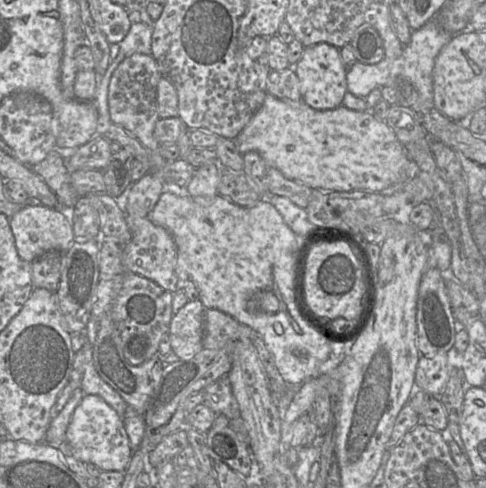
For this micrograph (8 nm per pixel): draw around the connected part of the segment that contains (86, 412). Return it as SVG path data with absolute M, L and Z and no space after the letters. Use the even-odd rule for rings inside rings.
M84 395L72 414L66 439L77 460L93 463L102 471L125 472L133 454L122 418L97 395Z

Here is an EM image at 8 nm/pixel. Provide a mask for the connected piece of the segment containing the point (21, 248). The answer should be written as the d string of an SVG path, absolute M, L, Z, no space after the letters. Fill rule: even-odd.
M34 202L18 211L9 222L18 255L29 263L50 251L66 252L75 240L70 217L61 208L51 208Z

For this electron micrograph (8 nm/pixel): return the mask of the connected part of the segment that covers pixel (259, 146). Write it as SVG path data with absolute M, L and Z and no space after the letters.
M269 93L249 123L235 138L235 143L241 154L257 151L267 166L278 169L287 179L311 189L324 188L334 192L381 192L385 189L399 189L416 170L395 132L370 110L352 110L342 104L334 109L317 110L302 99L279 99Z

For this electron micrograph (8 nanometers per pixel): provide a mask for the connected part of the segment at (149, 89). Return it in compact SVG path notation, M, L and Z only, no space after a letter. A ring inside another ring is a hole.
M134 53L127 56L115 69L108 89L108 107L112 123L134 135L149 152L159 152L160 143L154 137L159 119L157 86L162 74L151 54Z

